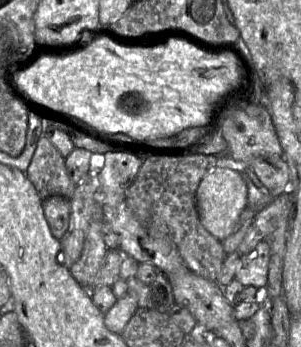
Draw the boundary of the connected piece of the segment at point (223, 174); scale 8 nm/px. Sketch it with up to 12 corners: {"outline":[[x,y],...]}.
{"outline":[[217,167],[196,192],[203,226],[220,241],[247,206],[246,178]]}

